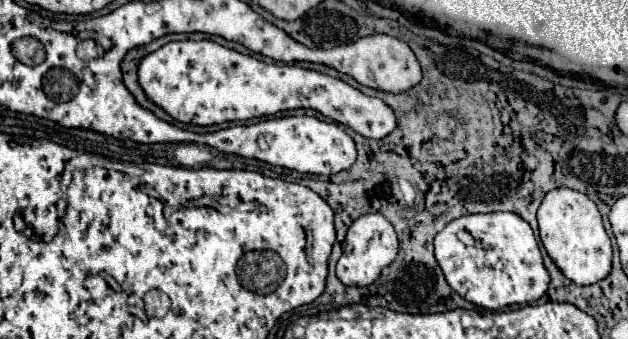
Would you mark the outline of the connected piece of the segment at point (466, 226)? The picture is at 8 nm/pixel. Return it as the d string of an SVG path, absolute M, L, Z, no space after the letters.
M512 212L470 214L452 220L434 238L434 256L454 292L468 302L500 310L538 300L548 290L548 272L528 222Z

